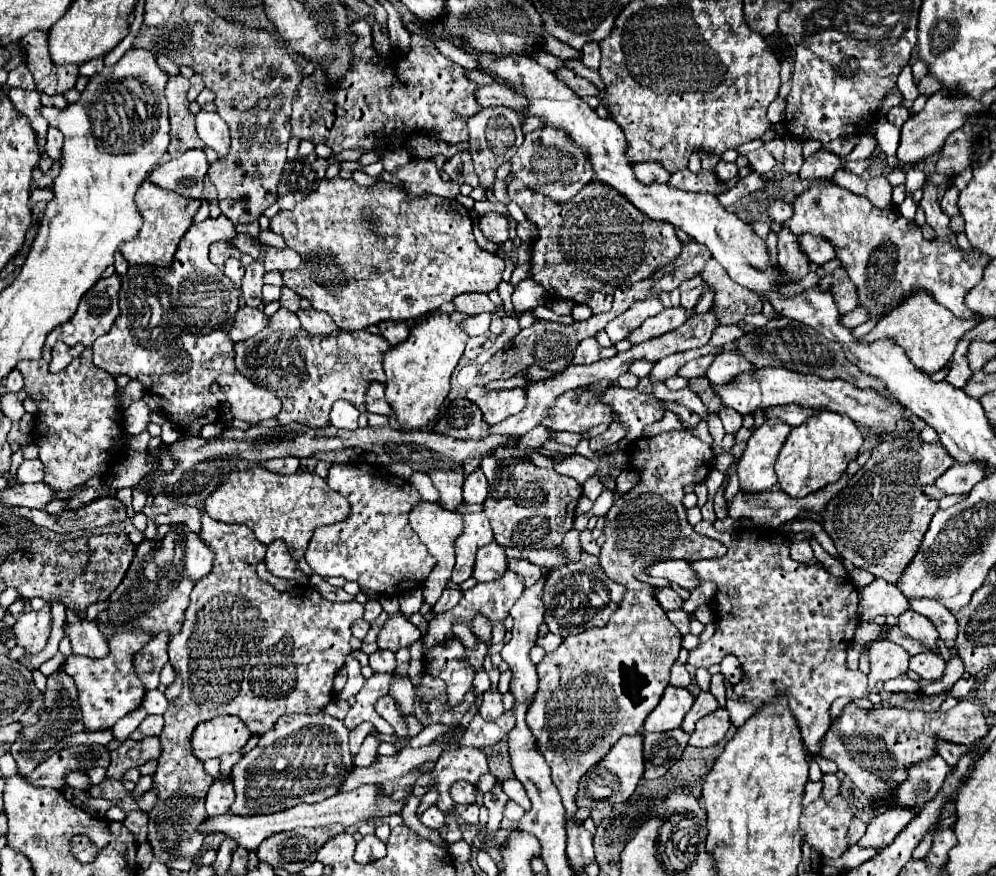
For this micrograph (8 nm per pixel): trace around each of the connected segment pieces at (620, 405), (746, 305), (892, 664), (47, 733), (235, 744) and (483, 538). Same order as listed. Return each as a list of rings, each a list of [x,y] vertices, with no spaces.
[[[618,384],[608,386],[602,392],[600,400],[606,406],[610,406],[610,410],[614,414],[618,414],[618,422],[626,430],[624,440],[630,440],[630,442],[634,442],[634,438],[640,438],[646,426],[658,422],[662,418],[664,410],[672,410],[674,414],[678,414],[680,420],[688,428],[696,426],[702,420],[696,412],[688,410],[686,406],[682,406],[678,402],[662,402],[662,400],[654,398],[652,394],[642,394],[638,390],[626,390]]]
[[[708,262],[706,270],[700,276],[704,282],[714,284],[716,288],[714,316],[720,324],[738,324],[748,314],[762,311],[763,304],[757,294],[732,282],[726,270],[718,266],[718,262]]]
[[[872,640],[868,642],[868,662],[870,662],[870,688],[876,682],[884,682],[896,678],[908,670],[908,654],[902,646],[888,640]]]
[[[56,670],[50,676],[46,676],[46,692],[44,692],[44,712],[40,710],[40,718],[38,722],[30,724],[30,726],[22,726],[16,742],[10,746],[10,754],[14,756],[16,764],[18,764],[18,774],[28,776],[36,770],[36,766],[40,762],[44,762],[44,758],[56,750],[62,748],[60,740],[68,738],[76,732],[84,732],[84,722],[82,722],[82,710],[78,704],[78,688],[74,684],[74,680],[64,672],[64,670]]]
[[[216,716],[208,722],[196,726],[192,734],[192,754],[206,762],[210,758],[220,758],[222,754],[240,752],[250,738],[250,730],[238,716]]]
[[[464,514],[462,518],[464,518],[464,532],[454,542],[456,548],[456,566],[452,572],[454,584],[460,584],[472,576],[476,550],[494,540],[490,522],[484,514]]]

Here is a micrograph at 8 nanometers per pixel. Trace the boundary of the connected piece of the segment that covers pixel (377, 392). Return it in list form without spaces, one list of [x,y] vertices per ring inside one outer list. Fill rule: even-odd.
[[[370,382],[366,396],[364,396],[364,404],[368,412],[378,412],[384,416],[392,416],[392,410],[388,406],[388,402],[384,400],[384,384],[382,382]]]

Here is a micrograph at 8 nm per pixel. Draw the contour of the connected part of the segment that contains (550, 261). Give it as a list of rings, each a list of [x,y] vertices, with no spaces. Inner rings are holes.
[[[518,180],[508,184],[508,196],[538,226],[538,240],[532,244],[530,260],[532,278],[544,286],[548,296],[586,304],[592,314],[612,308],[612,296],[618,286],[650,278],[654,270],[680,252],[680,240],[670,222],[646,218],[626,198],[618,198],[614,190],[606,190],[594,180],[564,204],[532,192]]]

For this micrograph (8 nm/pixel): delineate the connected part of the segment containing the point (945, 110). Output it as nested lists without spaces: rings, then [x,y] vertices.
[[[944,90],[932,94],[926,100],[926,106],[918,112],[912,114],[904,124],[902,124],[902,134],[900,134],[900,146],[896,152],[896,158],[902,164],[920,164],[926,158],[938,154],[944,146],[944,140],[948,138],[948,134],[952,134],[954,130],[962,128],[966,114],[974,114],[976,108],[976,100],[968,97],[948,96]]]

